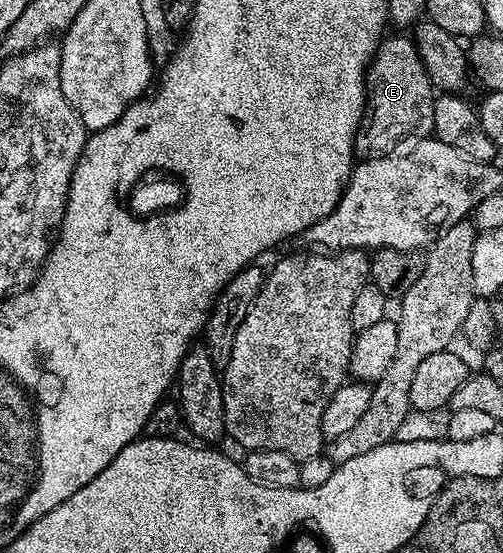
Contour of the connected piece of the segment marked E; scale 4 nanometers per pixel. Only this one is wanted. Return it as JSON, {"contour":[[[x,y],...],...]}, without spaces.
{"contour":[[[396,33],[396,36],[385,38],[376,50],[376,56],[368,67],[366,76],[366,114],[363,124],[356,130],[356,150],[354,152],[357,160],[377,159],[405,141],[413,139],[427,139],[433,134],[434,105],[436,95],[430,77],[426,73],[426,65],[418,53],[415,42],[408,39],[404,33]]]}

